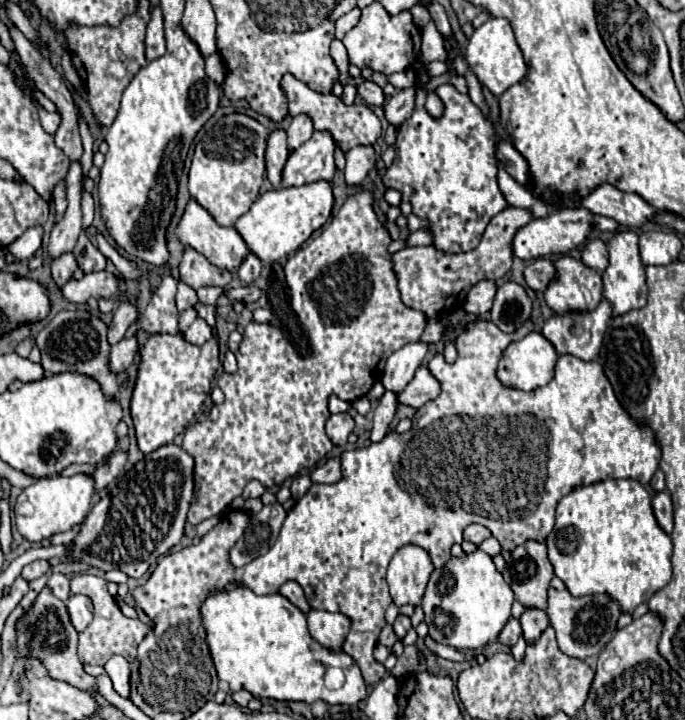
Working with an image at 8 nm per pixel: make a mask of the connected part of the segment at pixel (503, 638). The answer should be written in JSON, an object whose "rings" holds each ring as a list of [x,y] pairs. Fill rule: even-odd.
{"rings":[[[511,618],[511,620],[507,622],[507,626],[503,628],[503,632],[499,634],[499,642],[505,644],[505,646],[513,646],[513,644],[517,644],[517,640],[519,640],[521,636],[523,636],[523,632],[521,632],[519,620]]]}

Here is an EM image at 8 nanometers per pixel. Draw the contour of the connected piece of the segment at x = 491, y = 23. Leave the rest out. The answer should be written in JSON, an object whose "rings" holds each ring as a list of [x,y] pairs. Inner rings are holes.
{"rings":[[[489,18],[481,28],[477,28],[469,38],[469,44],[465,48],[465,58],[471,70],[475,72],[475,76],[479,78],[479,82],[487,86],[495,96],[501,96],[511,84],[517,84],[519,80],[523,80],[527,72],[527,66],[515,42],[511,24],[505,18]]]}

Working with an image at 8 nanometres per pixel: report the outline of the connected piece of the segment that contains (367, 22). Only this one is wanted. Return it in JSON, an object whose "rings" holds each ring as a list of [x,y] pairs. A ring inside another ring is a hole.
{"rings":[[[373,2],[367,8],[363,8],[361,20],[353,30],[345,34],[343,44],[349,52],[351,64],[355,64],[357,68],[371,68],[375,72],[383,72],[389,76],[393,72],[407,70],[407,66],[411,66],[419,58],[421,30],[413,24],[413,18],[409,12],[389,16],[379,2]]]}

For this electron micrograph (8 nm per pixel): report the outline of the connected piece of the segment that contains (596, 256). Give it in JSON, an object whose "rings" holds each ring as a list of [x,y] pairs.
{"rings":[[[591,240],[585,244],[581,260],[585,266],[603,272],[607,268],[607,248],[601,240]]]}

